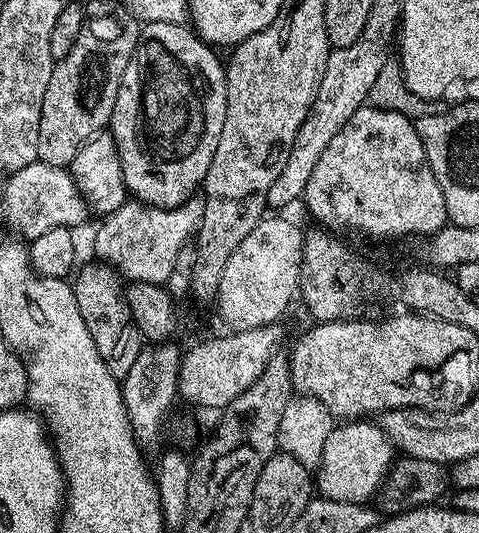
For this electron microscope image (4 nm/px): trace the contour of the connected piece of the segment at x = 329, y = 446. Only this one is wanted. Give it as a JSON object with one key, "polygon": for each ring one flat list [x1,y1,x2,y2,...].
{"polygon":[[344,421,336,425,329,432,329,440,325,440,325,452,321,452,317,467,318,493,329,500,370,503,378,495,396,457,397,451,389,436,385,436,383,429,374,421]]}

